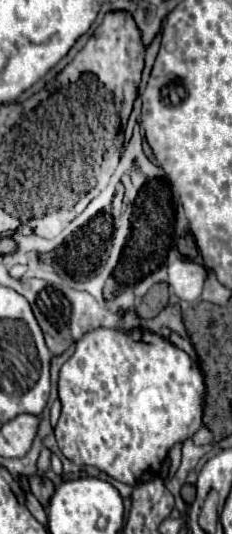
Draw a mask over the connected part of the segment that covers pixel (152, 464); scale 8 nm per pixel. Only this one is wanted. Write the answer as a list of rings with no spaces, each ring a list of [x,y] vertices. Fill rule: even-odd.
[[[98,327],[88,331],[84,337],[78,339],[76,343],[76,351],[74,355],[62,365],[60,369],[60,381],[58,381],[58,393],[60,393],[60,401],[62,401],[62,413],[60,419],[54,427],[54,435],[58,441],[58,447],[62,451],[62,455],[72,461],[72,463],[82,463],[82,465],[92,465],[104,473],[108,473],[110,477],[114,477],[116,481],[122,481],[126,485],[138,485],[138,483],[146,483],[158,477],[162,463],[168,455],[168,451],[172,449],[174,443],[182,443],[188,437],[192,437],[200,425],[202,425],[202,399],[206,395],[204,389],[204,379],[202,379],[202,371],[198,367],[194,367],[190,363],[190,357],[178,349],[176,345],[172,345],[168,339],[164,339],[158,333],[146,331],[146,329],[130,329],[130,331],[116,331],[116,329],[106,329],[106,327]]]

